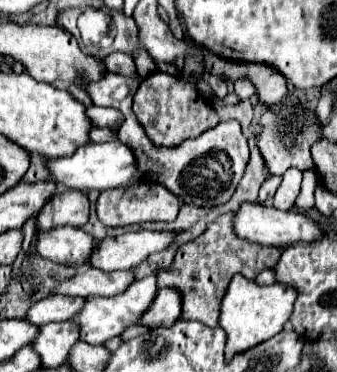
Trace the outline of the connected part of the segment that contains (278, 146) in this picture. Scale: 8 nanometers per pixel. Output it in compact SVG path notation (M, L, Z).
M297 102L297 104L289 104L289 114L285 110L277 110L277 114L273 110L267 110L261 116L261 132L257 136L257 142L267 162L269 174L283 174L291 166L297 166L299 170L313 168L309 148L319 138L321 138L321 126L315 124L313 116L303 108L301 102Z

